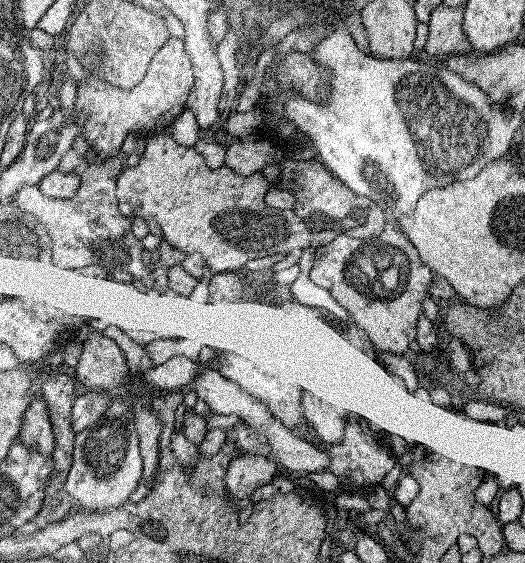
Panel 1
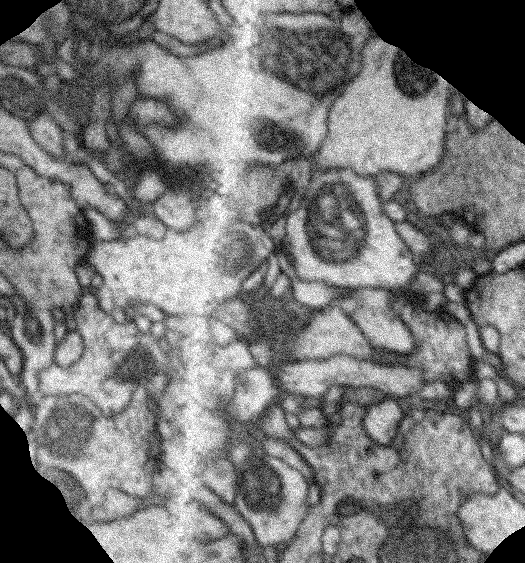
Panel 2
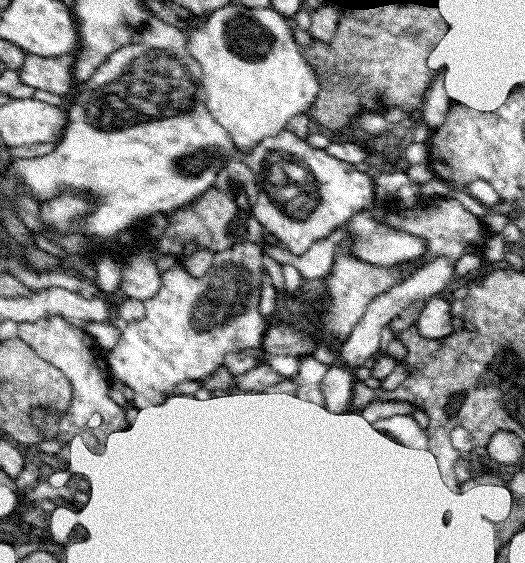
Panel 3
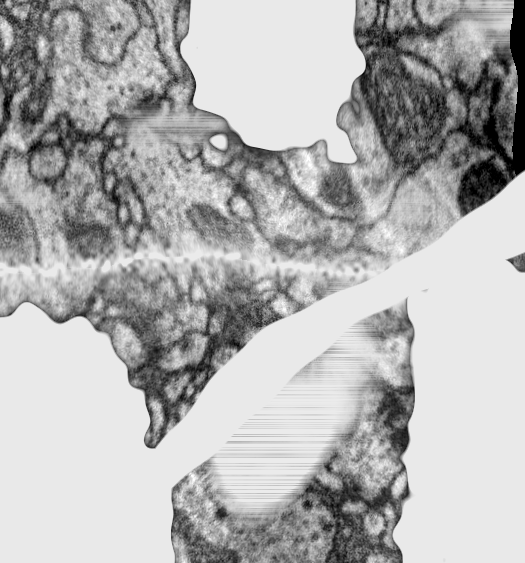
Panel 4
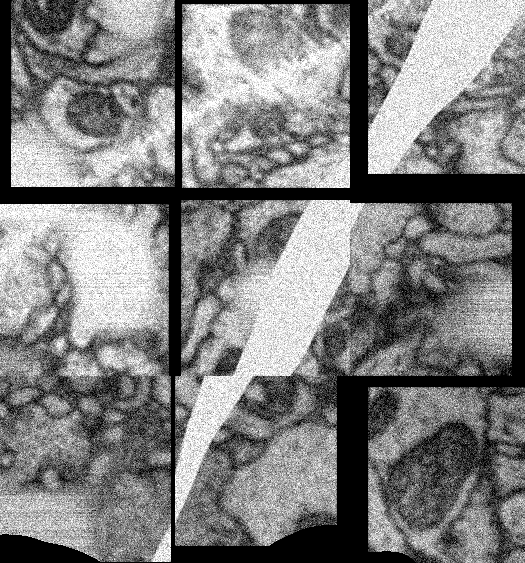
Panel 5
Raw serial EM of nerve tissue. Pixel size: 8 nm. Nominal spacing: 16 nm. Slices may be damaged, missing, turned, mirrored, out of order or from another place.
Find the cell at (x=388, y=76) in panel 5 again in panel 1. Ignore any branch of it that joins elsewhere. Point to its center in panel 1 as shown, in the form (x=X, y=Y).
(x=70, y=162)

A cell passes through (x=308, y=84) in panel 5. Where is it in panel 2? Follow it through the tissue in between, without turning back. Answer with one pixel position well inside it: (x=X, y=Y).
(x=113, y=362)

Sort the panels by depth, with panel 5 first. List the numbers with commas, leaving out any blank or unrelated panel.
5, 1, 3, 2, 4

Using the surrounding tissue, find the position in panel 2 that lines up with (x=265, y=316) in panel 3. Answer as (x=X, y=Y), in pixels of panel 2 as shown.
(x=243, y=289)

